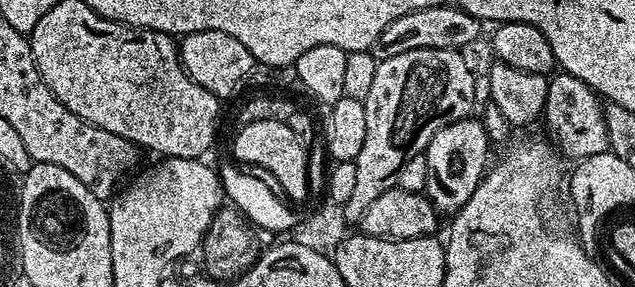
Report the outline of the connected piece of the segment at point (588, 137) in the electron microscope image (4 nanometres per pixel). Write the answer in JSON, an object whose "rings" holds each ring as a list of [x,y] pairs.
{"rings":[[[559,72],[547,83],[545,108],[541,118],[544,123],[547,121],[547,130],[551,133],[550,141],[564,155],[567,153],[571,160],[578,160],[608,153],[609,132],[603,115],[604,109],[604,103],[599,95],[589,88],[589,84],[577,80],[577,76]]]}

